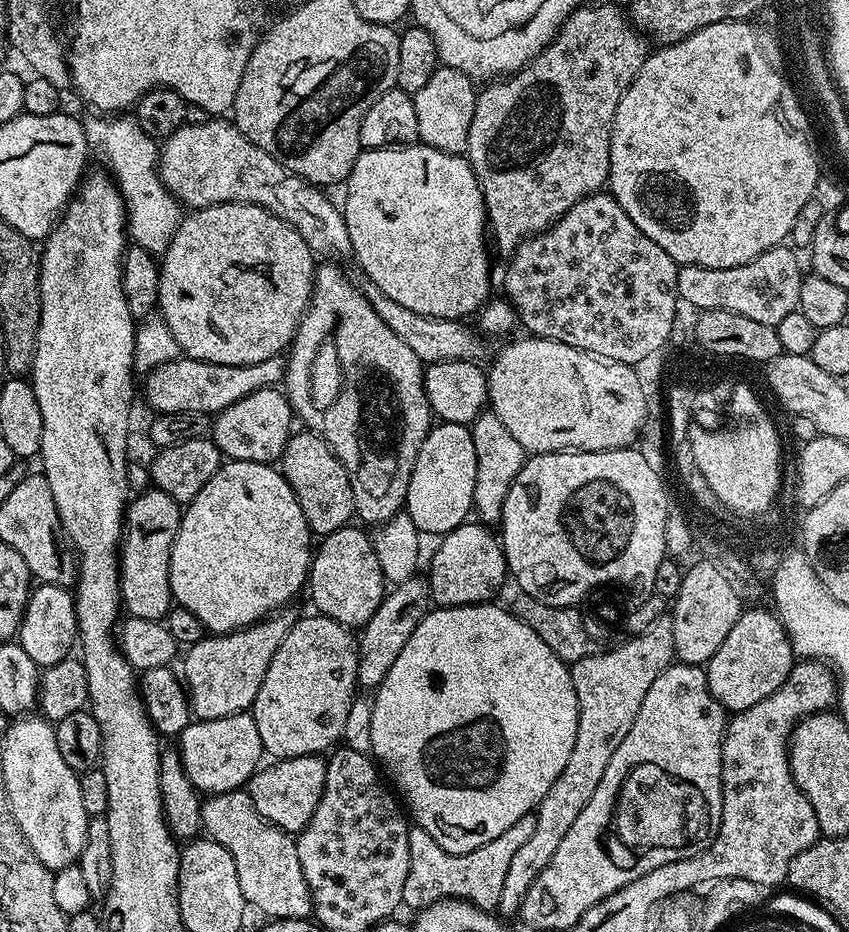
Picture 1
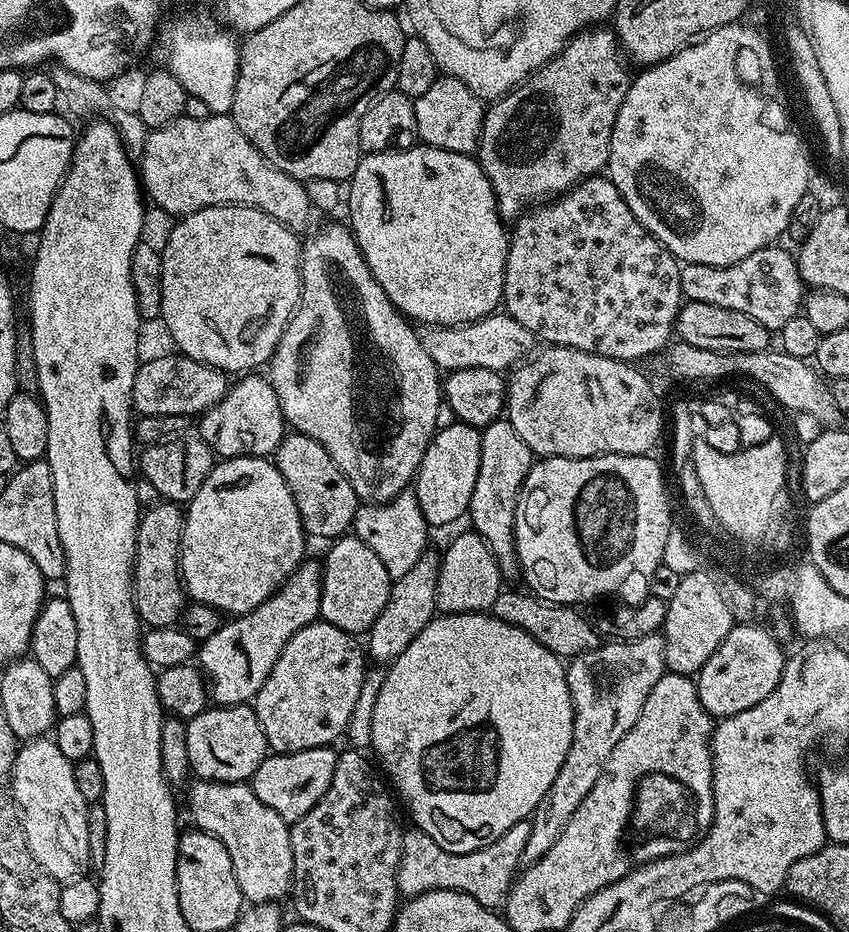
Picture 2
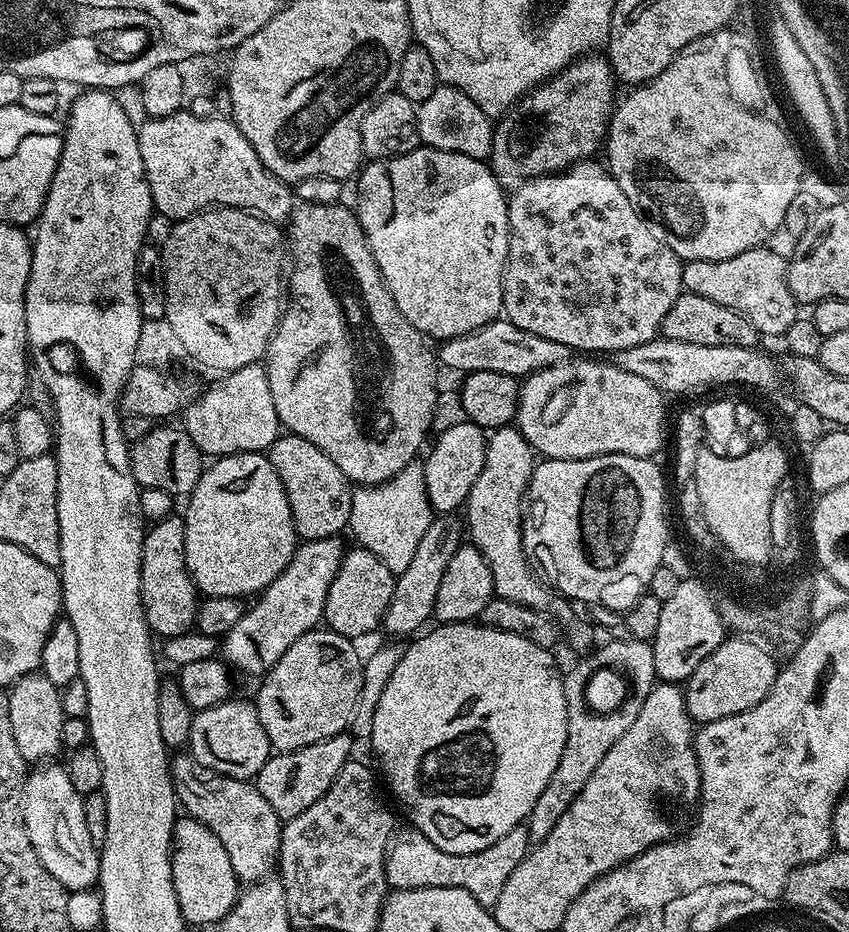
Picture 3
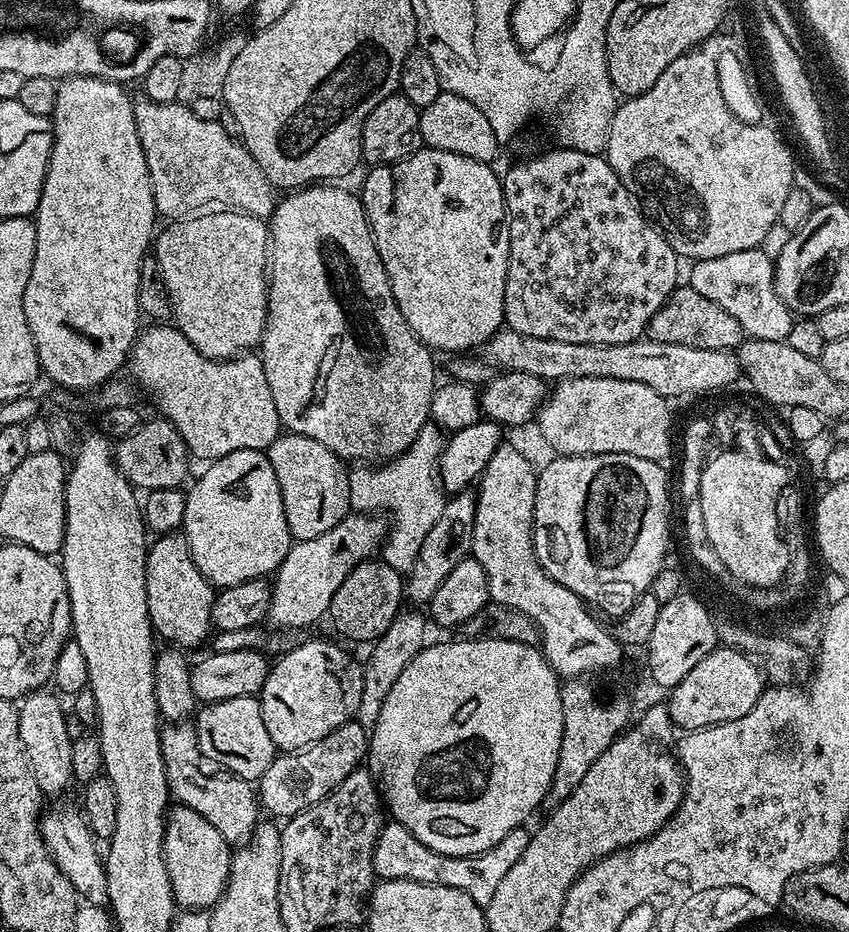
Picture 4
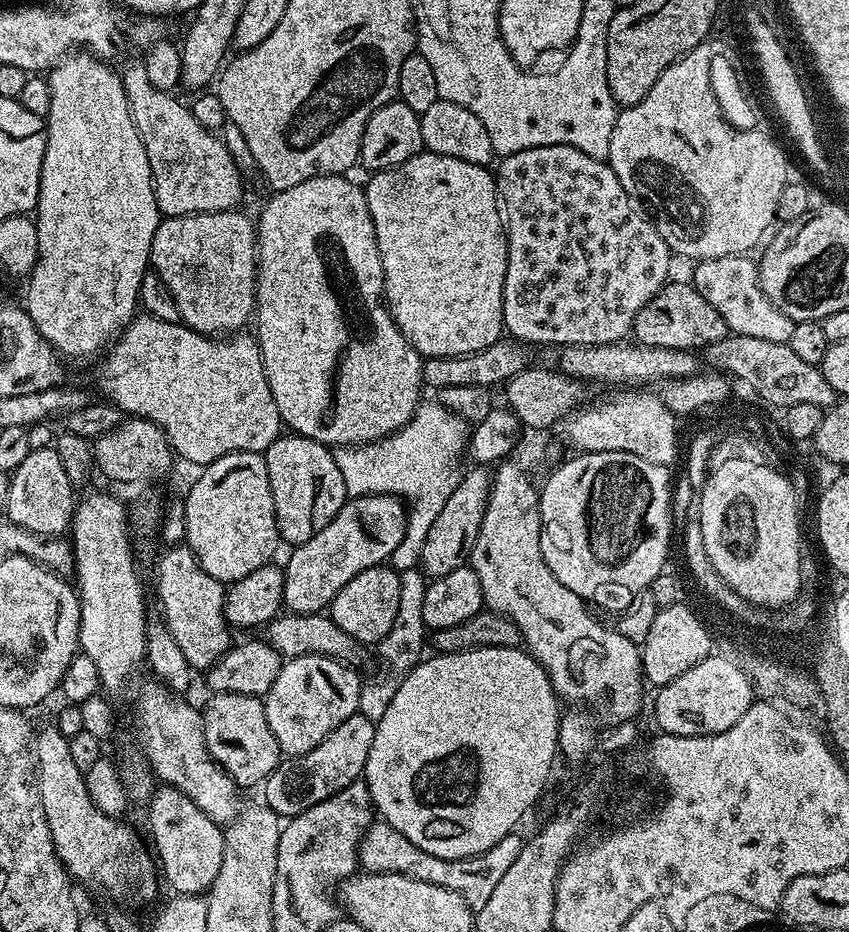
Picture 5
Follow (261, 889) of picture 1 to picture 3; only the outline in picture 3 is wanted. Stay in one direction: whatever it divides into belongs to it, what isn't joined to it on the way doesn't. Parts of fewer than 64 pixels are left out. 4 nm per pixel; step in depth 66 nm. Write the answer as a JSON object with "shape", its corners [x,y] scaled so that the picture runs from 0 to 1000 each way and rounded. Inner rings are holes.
{"shape":[[[225,809],[204,810],[200,815],[200,827],[211,866],[220,874],[238,882],[247,891],[252,891],[252,895],[257,895],[257,903],[261,903],[261,908],[266,908],[266,916],[271,916],[271,929],[276,929],[279,945],[300,946],[319,941],[326,930],[330,917],[332,881],[330,874],[323,869],[323,865],[318,865],[318,861],[313,861],[313,856],[309,856],[300,840],[287,835],[264,833],[259,828],[247,826],[234,820]]]}

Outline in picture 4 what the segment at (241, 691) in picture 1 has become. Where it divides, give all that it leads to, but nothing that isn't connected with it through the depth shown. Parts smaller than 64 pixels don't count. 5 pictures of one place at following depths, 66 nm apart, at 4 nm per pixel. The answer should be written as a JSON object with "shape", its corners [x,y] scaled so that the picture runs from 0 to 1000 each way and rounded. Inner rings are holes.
{"shape":[[[411,552],[393,569],[375,573],[375,577],[350,579],[337,594],[319,623],[320,641],[314,664],[332,674],[363,674],[385,662],[391,639],[408,620],[429,601],[439,600],[449,591],[455,562],[443,552]]]}

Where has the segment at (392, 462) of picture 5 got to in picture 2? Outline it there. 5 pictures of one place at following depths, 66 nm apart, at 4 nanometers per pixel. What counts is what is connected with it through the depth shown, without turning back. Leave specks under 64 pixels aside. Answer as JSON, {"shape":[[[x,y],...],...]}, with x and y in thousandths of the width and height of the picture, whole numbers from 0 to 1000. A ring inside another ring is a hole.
{"shape":[[[485,526],[471,528],[453,541],[425,540],[420,544],[413,570],[423,579],[431,582],[431,586],[436,586],[441,594],[445,594],[450,607],[455,607],[455,616],[459,616],[462,622],[473,620],[473,616],[484,612],[505,587],[506,563],[497,552],[497,543],[492,543],[489,527]]]}

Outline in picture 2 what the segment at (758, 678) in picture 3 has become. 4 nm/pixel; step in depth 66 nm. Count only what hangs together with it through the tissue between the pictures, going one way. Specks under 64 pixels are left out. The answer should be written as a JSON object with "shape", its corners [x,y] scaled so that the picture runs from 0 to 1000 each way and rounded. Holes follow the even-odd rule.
{"shape":[[[863,668],[860,680],[855,680],[846,697],[841,697],[841,702],[836,702],[823,721],[819,722],[827,758],[841,770],[874,766],[874,762],[893,758],[893,753],[898,753],[898,749],[902,749],[902,745],[907,745],[921,727],[926,700],[919,695],[922,695],[920,688],[903,673],[894,668]]]}

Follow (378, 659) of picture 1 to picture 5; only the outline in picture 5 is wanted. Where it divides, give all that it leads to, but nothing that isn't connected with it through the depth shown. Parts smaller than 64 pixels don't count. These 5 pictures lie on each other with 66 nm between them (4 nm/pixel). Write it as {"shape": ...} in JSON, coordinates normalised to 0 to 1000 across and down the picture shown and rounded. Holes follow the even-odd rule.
{"shape":[[[556,500],[552,506],[550,503],[543,510],[539,521],[535,521],[535,530],[530,530],[530,535],[523,540],[516,556],[511,556],[506,573],[502,573],[502,582],[497,585],[494,608],[501,619],[524,618],[530,612],[545,609],[555,602],[578,525],[580,506],[574,501]]]}

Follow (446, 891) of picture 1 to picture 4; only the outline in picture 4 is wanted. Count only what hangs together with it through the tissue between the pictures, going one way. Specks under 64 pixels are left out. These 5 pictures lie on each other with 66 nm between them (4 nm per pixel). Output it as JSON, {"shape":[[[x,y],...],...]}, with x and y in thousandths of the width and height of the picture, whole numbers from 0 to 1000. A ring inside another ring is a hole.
{"shape":[[[465,882],[453,883],[450,892],[445,895],[445,903],[441,912],[441,929],[443,938],[448,944],[486,944],[488,946],[502,946],[503,948],[519,948],[530,951],[535,955],[544,955],[558,964],[567,972],[572,972],[577,964],[582,964],[585,952],[590,948],[591,942],[615,921],[615,915],[620,913],[623,889],[614,886],[601,891],[587,908],[582,908],[571,914],[564,914],[557,918],[527,918],[515,916],[506,912],[478,886]]]}

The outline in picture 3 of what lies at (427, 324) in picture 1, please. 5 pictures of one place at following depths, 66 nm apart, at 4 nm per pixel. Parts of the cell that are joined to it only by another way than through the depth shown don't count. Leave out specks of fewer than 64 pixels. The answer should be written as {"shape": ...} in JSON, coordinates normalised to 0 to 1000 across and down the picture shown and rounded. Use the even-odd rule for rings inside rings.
{"shape":[[[596,341],[582,342],[554,358],[522,366],[516,373],[517,389],[541,401],[577,397],[582,401],[601,401],[609,406],[621,406],[640,395],[663,391],[670,382],[671,374],[667,371],[648,367],[648,363],[634,363],[634,358],[624,358],[624,354],[615,354]]]}

